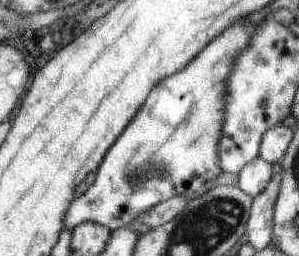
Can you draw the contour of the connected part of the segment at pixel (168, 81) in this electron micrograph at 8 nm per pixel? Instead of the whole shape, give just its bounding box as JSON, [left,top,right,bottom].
[62,20,257,231]

